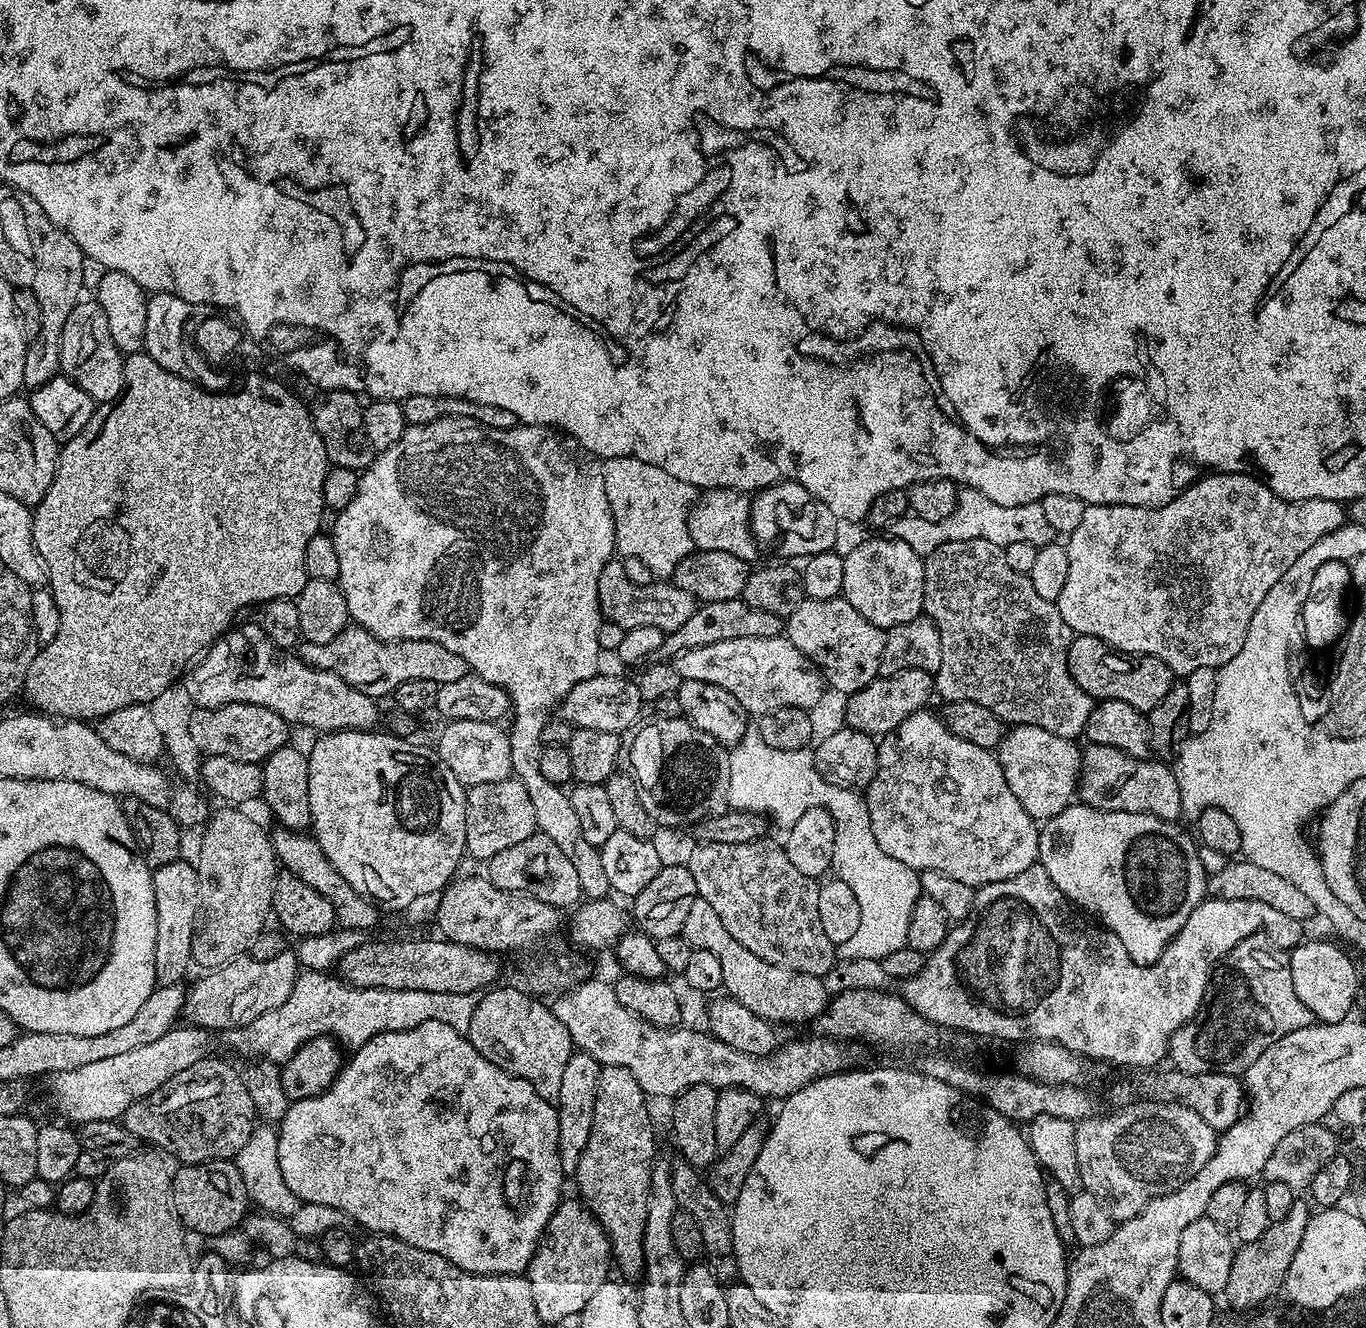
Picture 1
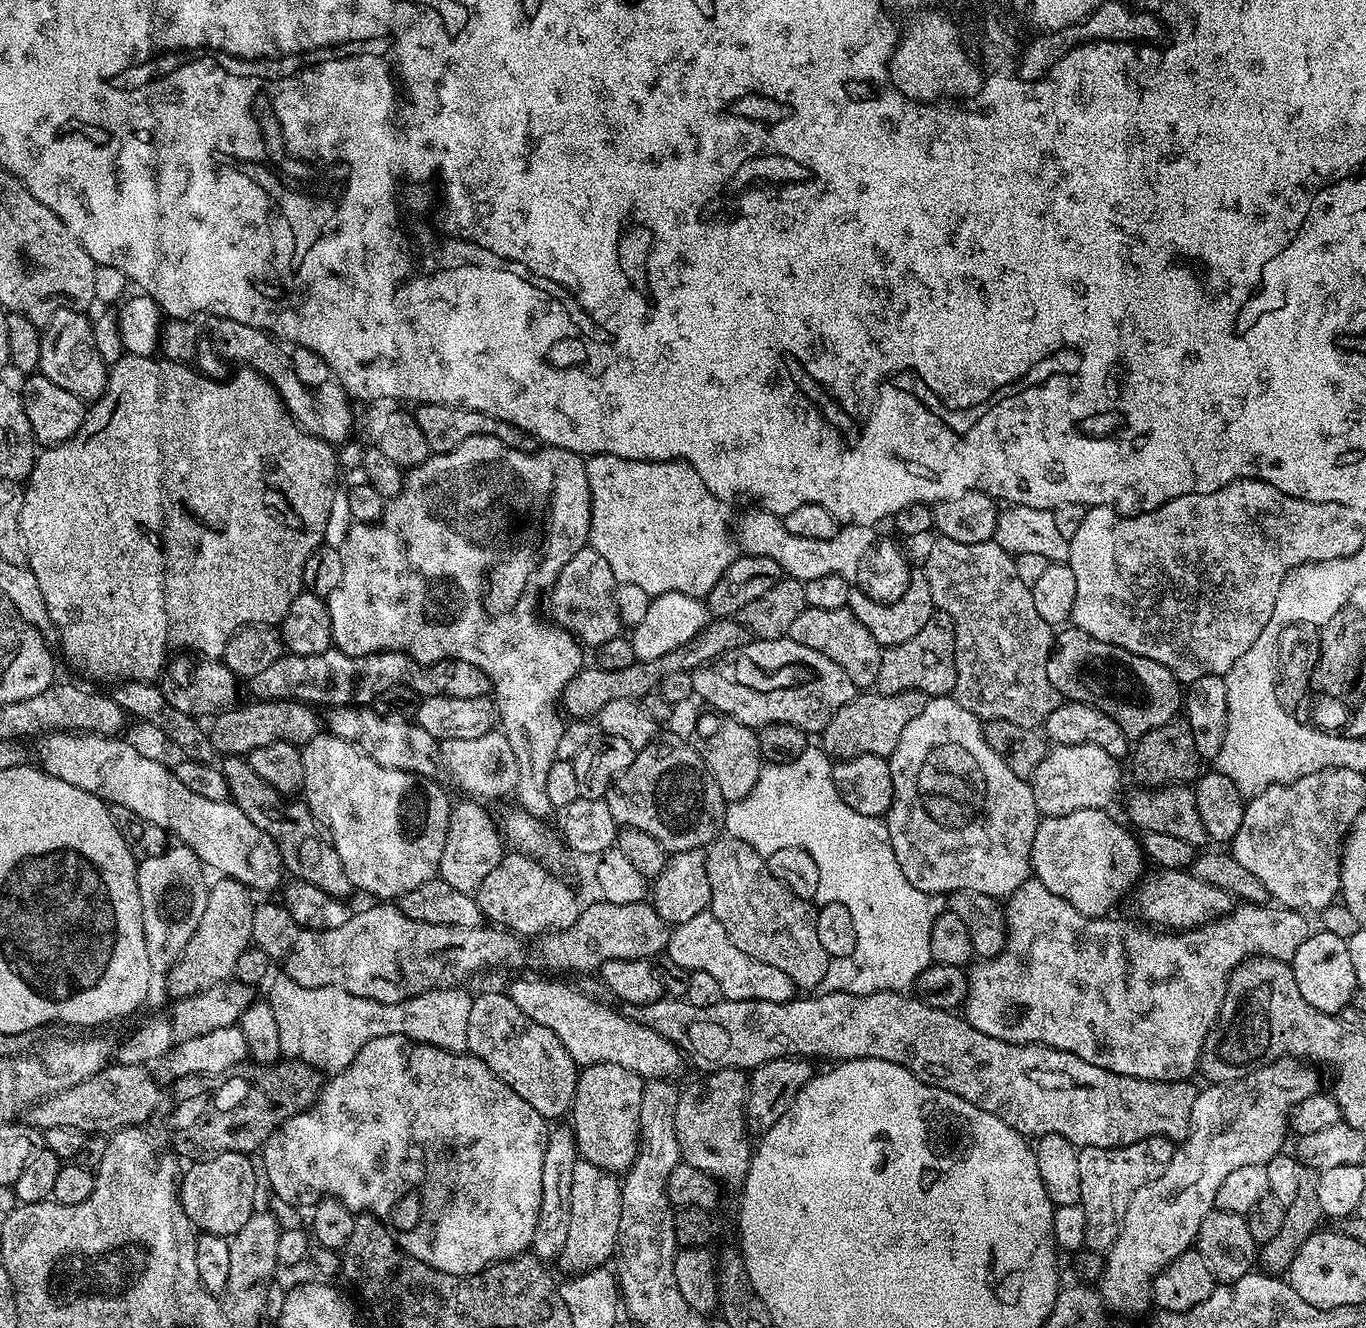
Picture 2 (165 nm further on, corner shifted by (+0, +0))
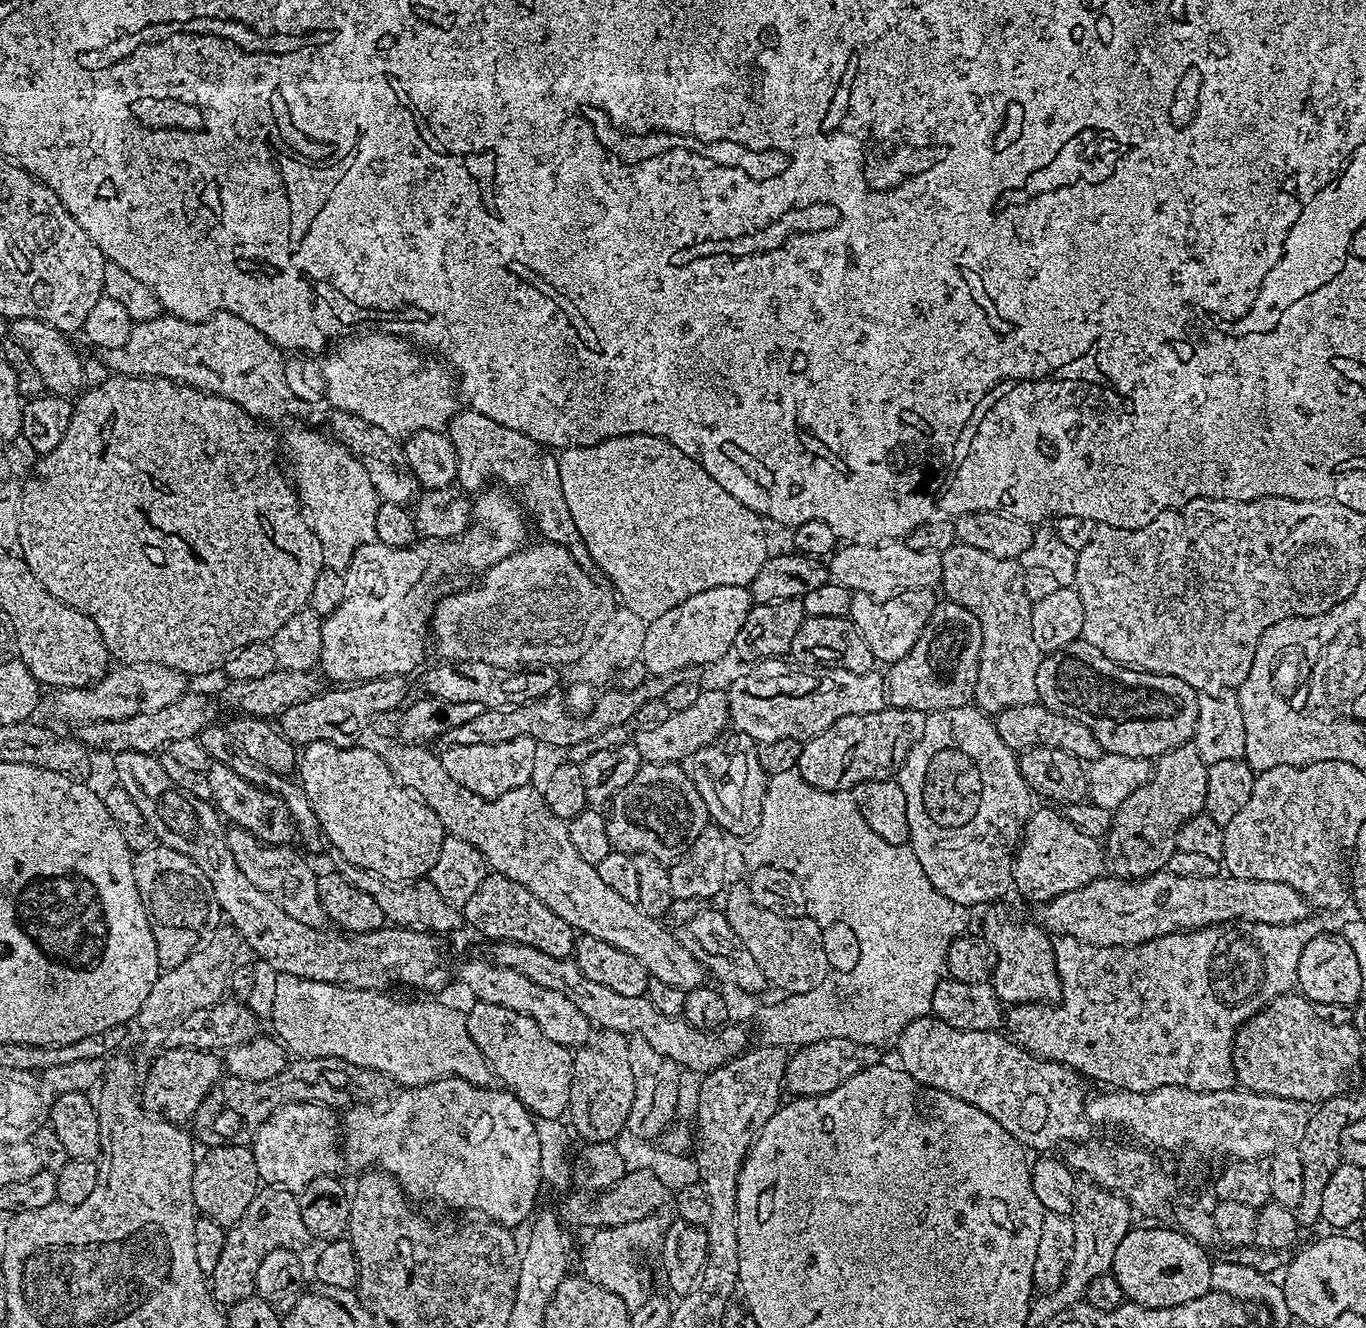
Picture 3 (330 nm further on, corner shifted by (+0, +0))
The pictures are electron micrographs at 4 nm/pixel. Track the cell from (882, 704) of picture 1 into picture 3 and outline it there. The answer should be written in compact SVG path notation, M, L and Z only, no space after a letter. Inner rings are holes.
M886 706L877 712L850 714L834 726L803 741L798 771L810 784L828 792L850 790L866 780L887 780L900 766L926 730L926 715L918 710Z

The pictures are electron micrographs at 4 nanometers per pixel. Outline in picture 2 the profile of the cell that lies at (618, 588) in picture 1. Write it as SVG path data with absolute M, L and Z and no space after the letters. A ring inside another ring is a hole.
M585 546L562 566L550 589L552 596L551 619L560 627L571 632L581 645L589 649L602 646L609 638L621 635L622 625L616 609L616 585L618 581L606 563L606 558L598 554L591 546Z

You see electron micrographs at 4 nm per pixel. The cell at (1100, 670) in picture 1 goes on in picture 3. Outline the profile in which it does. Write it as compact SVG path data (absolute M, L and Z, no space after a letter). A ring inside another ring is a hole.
M1082 638L1062 646L1056 652L1049 652L1041 659L1038 666L1039 703L1066 718L1074 718L1087 726L1094 738L1104 747L1107 754L1118 754L1135 760L1151 761L1169 752L1180 744L1187 744L1194 734L1198 716L1196 689L1191 688L1182 678L1159 676L1156 672L1142 672L1138 668L1125 668L1116 664L1098 646L1090 646Z

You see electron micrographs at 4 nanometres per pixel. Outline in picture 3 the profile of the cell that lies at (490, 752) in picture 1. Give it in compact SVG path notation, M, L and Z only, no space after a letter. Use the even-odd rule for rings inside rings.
M523 736L497 744L444 748L439 753L439 758L442 766L446 766L446 774L454 778L459 788L470 790L483 800L496 800L510 790L527 788L533 783L532 775L536 772L536 748L538 749L537 741Z

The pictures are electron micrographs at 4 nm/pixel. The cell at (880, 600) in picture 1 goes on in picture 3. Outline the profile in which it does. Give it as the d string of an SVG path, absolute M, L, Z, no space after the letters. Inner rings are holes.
M915 588L879 601L861 592L853 592L850 619L862 638L866 638L873 661L880 663L881 660L884 666L891 666L912 649L914 642L918 642L918 634L922 634L930 614L936 609L938 600L932 594L932 588Z

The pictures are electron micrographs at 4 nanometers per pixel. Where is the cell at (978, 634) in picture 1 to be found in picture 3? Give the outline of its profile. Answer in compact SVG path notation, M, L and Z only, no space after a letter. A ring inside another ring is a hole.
M954 542L945 552L939 553L940 579L939 587L944 587L943 595L962 606L972 615L978 625L978 663L974 668L974 704L985 714L995 714L1006 708L1035 704L1040 699L1038 694L1038 666L1042 653L1038 642L1034 642L1034 630L1030 626L1032 617L1032 601L1026 598L1024 574L1016 560L994 558L994 554L986 554L986 550L974 550L974 546L966 546Z

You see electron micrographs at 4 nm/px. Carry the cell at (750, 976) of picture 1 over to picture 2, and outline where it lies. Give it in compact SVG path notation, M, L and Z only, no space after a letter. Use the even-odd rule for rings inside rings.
M711 911L694 914L690 922L675 925L672 928L672 937L668 940L666 954L689 973L705 972L712 975L718 986L722 986L725 1000L761 1000L784 1004L798 992L790 974L782 974L778 966L766 966L766 962L758 962L750 958L750 954L738 950L738 946L730 942L722 922L718 922Z

